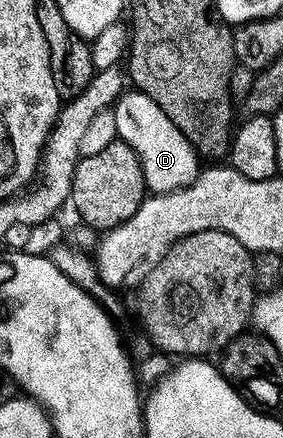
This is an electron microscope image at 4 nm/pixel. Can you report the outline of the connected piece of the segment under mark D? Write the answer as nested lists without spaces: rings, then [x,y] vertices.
[[[126,91],[111,110],[115,114],[118,137],[131,146],[141,160],[145,187],[150,193],[177,192],[197,177],[199,153],[194,150],[193,143],[175,126],[175,122],[171,122],[171,118],[167,118],[167,114],[163,114],[163,110],[159,110],[159,106],[155,106],[155,102],[151,102],[151,98],[147,98],[147,94]]]

